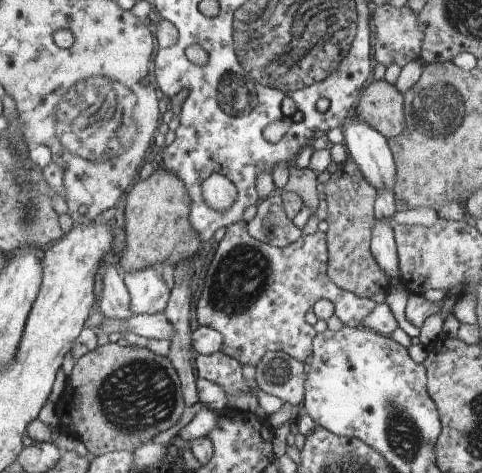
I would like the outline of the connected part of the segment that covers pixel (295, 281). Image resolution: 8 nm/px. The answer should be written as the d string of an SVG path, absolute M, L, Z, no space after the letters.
M241 220L226 229L224 238L219 242L218 248L215 250L216 252L214 253L214 257L204 278L203 291L197 301L197 321L199 325L203 327L212 327L215 331L219 331L219 333L221 333L224 337L223 347L221 347L221 350L227 355L240 360L242 364L251 364L253 366L259 365L259 363L261 363L261 359L265 357L265 353L279 350L286 351L288 354L299 359L299 361L308 363L311 355L313 355L313 343L318 332L315 331L315 327L312 327L312 325L309 325L309 323L305 321L305 315L313 309L313 306L315 306L320 299L331 300L336 305L336 317L340 318L340 321L345 326L360 326L363 321L365 321L365 319L367 319L367 317L369 317L369 315L377 309L377 303L370 298L361 299L360 295L355 295L355 293L347 291L346 289L339 287L336 283L333 283L328 272L328 239L326 233L320 230L317 230L314 234L302 235L299 241L295 241L295 243L292 243L289 247L277 247L269 243L259 241L259 239L255 239L251 233L249 233L248 223Z

